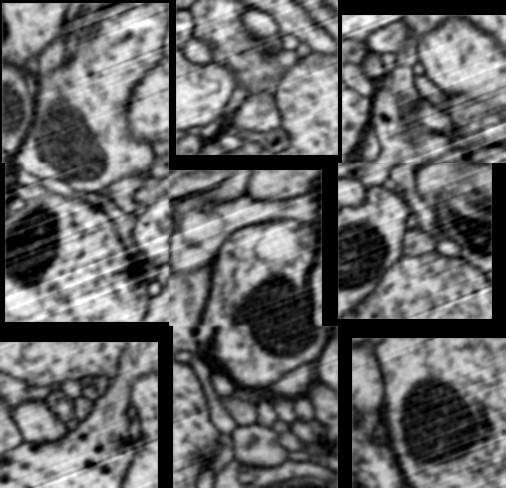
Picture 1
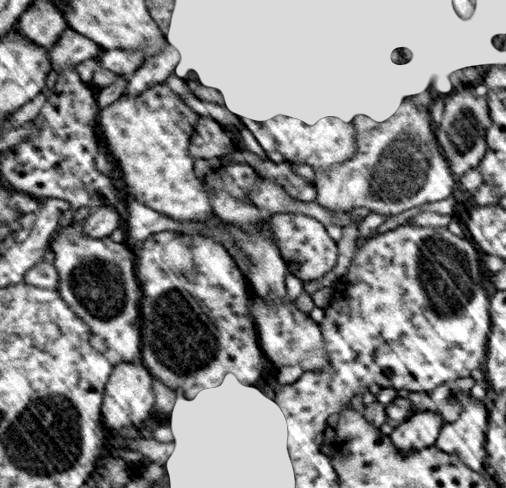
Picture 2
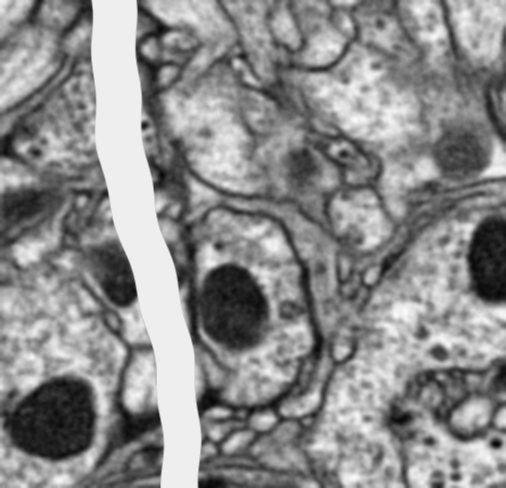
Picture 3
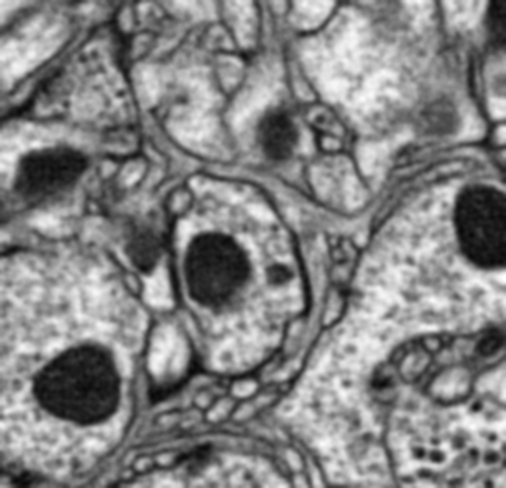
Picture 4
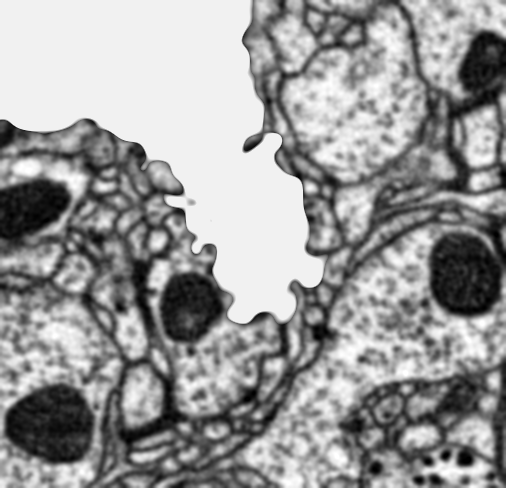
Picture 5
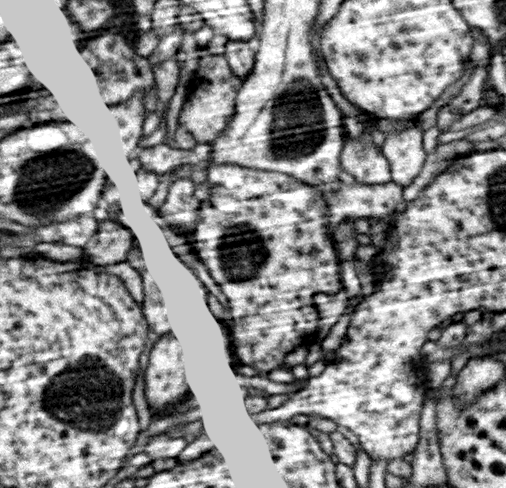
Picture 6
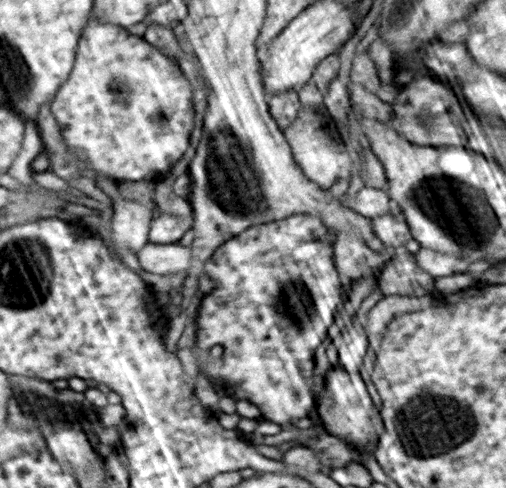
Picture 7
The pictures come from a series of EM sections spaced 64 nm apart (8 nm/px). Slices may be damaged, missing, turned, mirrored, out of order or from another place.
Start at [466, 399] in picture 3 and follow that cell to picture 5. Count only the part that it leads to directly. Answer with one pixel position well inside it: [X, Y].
[424, 435]

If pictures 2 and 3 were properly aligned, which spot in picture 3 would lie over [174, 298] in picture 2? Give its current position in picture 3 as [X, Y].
[229, 275]

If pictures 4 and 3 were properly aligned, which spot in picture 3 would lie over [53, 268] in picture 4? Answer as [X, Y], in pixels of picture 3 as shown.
[34, 304]

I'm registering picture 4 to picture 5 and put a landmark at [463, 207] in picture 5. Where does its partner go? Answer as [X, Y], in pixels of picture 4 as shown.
[485, 162]

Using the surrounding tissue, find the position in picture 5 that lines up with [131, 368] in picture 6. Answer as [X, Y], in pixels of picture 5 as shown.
[100, 400]

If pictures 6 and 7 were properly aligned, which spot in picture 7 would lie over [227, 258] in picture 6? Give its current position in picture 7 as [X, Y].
[311, 306]

